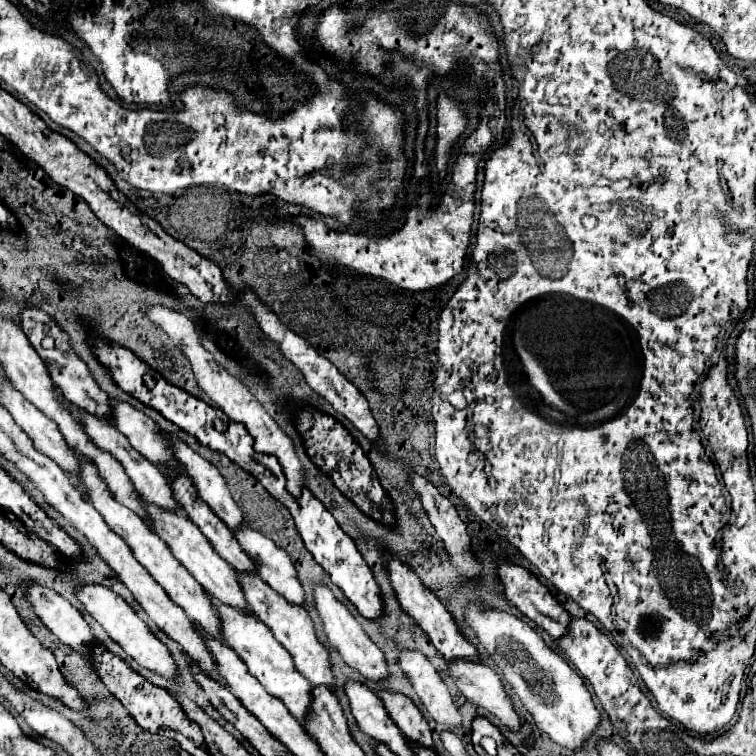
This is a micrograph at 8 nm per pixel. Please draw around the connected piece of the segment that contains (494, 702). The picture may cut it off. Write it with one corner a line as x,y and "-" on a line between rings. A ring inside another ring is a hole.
468,660
448,664
450,676
456,680
460,692
476,706
492,712
510,732
518,732
522,726
522,718
518,716
512,700
508,698
502,680
498,674
484,666
472,664

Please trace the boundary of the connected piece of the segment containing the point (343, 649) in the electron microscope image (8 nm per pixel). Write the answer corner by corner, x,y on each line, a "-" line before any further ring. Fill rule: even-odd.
314,586
314,598
316,598
316,608
318,608
318,614
324,622
324,630
328,634
328,640
330,640
330,646
336,648
340,652
340,656
344,658
344,662
358,670
366,680
372,680
372,682
384,682
390,678
390,672
388,672
388,664
386,664
386,658
382,654
382,650
368,638
368,634
362,630
362,626
358,624
358,620
350,614
350,610
338,602
332,594
330,588
326,586

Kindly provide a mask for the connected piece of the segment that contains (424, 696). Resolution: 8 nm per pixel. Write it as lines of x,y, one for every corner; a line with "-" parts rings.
402,650
398,664
410,678
416,694
436,724
446,726
452,732
458,730
462,726
462,714
432,662
416,650

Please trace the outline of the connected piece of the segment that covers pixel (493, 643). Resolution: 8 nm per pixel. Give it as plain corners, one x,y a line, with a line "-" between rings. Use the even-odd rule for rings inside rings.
470,600
466,606
466,622
476,632
480,644
492,654
506,682
510,682
512,690
532,714
536,726
566,750
582,750
600,726
600,714
580,674
570,668
568,662
558,656
530,624
512,614
486,610
482,604

